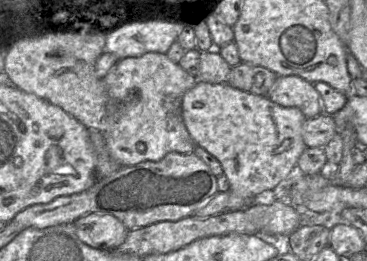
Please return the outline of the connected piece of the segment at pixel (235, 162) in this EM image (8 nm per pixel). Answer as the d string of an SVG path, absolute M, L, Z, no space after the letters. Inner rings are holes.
M198 80L184 94L181 109L184 124L195 146L204 148L220 162L230 183L229 191L244 200L253 200L253 204L260 204L265 199L263 196L270 197L277 192L282 183L297 171L298 159L307 148L302 137L306 117L300 109L280 106L267 96L245 92L228 83L212 84Z

